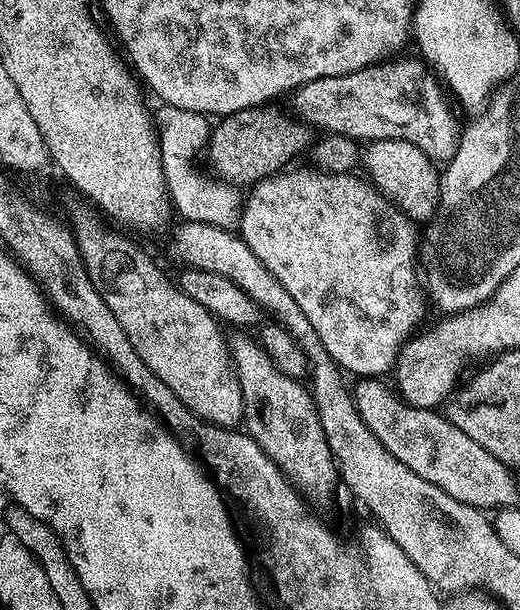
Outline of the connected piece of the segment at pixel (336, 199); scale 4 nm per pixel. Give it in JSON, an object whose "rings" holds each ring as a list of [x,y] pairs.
{"rings":[[[318,169],[293,170],[282,170],[276,175],[270,175],[268,179],[262,179],[260,183],[252,184],[250,191],[253,192],[247,195],[241,209],[239,234],[251,249],[251,253],[255,253],[255,257],[259,257],[259,261],[263,261],[265,268],[281,282],[283,289],[287,289],[287,293],[291,293],[291,297],[295,297],[299,309],[303,309],[303,313],[307,313],[311,325],[315,325],[319,338],[323,340],[323,346],[327,349],[327,353],[331,353],[331,357],[340,365],[342,371],[353,377],[384,376],[386,373],[392,372],[401,347],[418,330],[417,322],[424,317],[425,307],[427,308],[423,283],[419,278],[418,228],[412,219],[408,219],[396,205],[390,203],[372,183],[364,178],[356,179],[356,174],[328,175],[325,171]]]}

